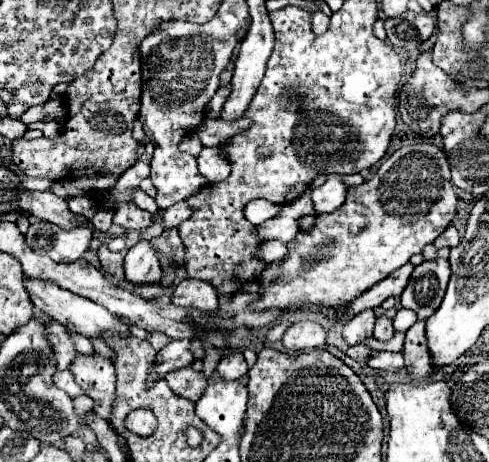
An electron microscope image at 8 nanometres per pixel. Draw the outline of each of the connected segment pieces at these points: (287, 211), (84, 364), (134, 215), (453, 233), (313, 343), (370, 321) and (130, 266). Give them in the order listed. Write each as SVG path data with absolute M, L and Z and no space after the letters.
M308 187L296 201L282 205L276 217L258 225L258 235L264 241L270 241L270 239L278 239L278 241L284 241L284 243L292 241L296 237L296 233L300 231L298 221L304 215L314 215L316 213L310 195L312 195L312 189Z
M78 355L70 369L76 383L94 399L94 411L102 419L110 421L112 405L116 399L116 371L110 359L102 355Z
M120 203L114 209L112 221L124 229L144 229L152 223L152 217L148 211L140 209L136 203Z
M450 225L436 241L434 241L434 247L440 249L440 247L456 247L456 243L460 243L460 235L458 235L458 229L454 225Z
M298 321L284 333L282 343L288 351L320 349L326 345L326 329L314 321Z
M366 309L362 311L360 315L356 315L354 319L350 319L346 325L344 325L344 339L348 345L356 345L356 343L362 343L364 337L372 337L372 331L374 331L374 325L376 325L376 315L374 315L374 309Z
M140 239L134 247L128 249L124 259L126 279L132 283L156 283L162 277L162 267L158 251L148 239Z

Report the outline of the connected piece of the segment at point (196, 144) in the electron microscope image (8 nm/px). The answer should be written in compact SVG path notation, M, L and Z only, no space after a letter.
M192 133L192 135L188 135L188 137L184 137L182 141L180 141L180 151L186 151L186 153L192 153L194 157L198 157L198 153L202 151L202 143L200 143L200 139Z

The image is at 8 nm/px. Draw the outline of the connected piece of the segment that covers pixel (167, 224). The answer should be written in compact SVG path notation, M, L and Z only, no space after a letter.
M186 201L168 207L166 211L162 211L162 225L164 225L164 229L178 227L182 221L186 221L190 217L190 213L192 211L190 211L190 207L188 207Z

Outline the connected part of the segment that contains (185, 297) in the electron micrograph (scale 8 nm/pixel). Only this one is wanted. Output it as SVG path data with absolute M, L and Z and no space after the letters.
M182 279L170 297L174 305L180 307L196 307L200 311L216 311L218 295L212 285L198 279Z

